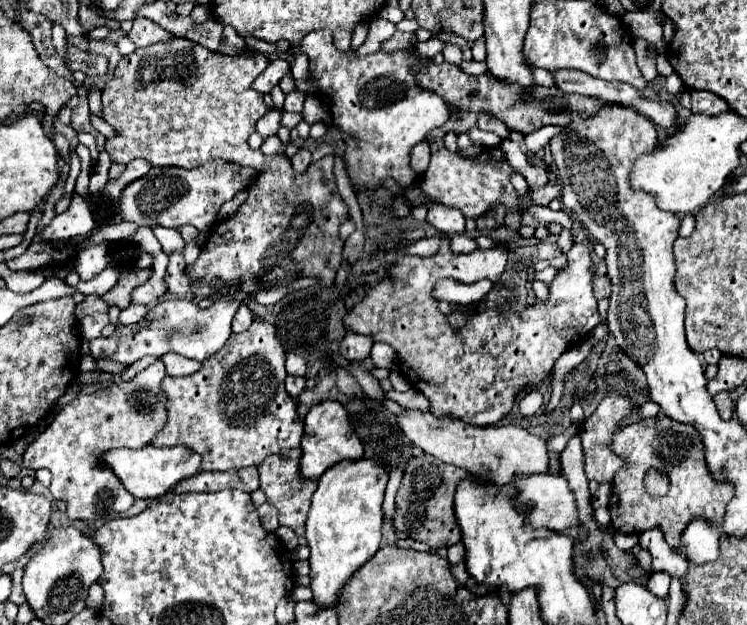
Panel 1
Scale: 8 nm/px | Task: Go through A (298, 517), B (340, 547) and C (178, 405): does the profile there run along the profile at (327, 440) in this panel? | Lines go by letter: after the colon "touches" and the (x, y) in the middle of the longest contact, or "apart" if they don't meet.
A: touches (300, 467)
B: touches (339, 462)
C: touches (303, 432)

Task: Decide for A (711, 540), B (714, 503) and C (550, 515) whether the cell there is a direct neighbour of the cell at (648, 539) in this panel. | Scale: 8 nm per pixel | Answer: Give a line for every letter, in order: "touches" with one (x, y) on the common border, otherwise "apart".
A: touches (681, 554)
B: touches (662, 534)
C: apart

